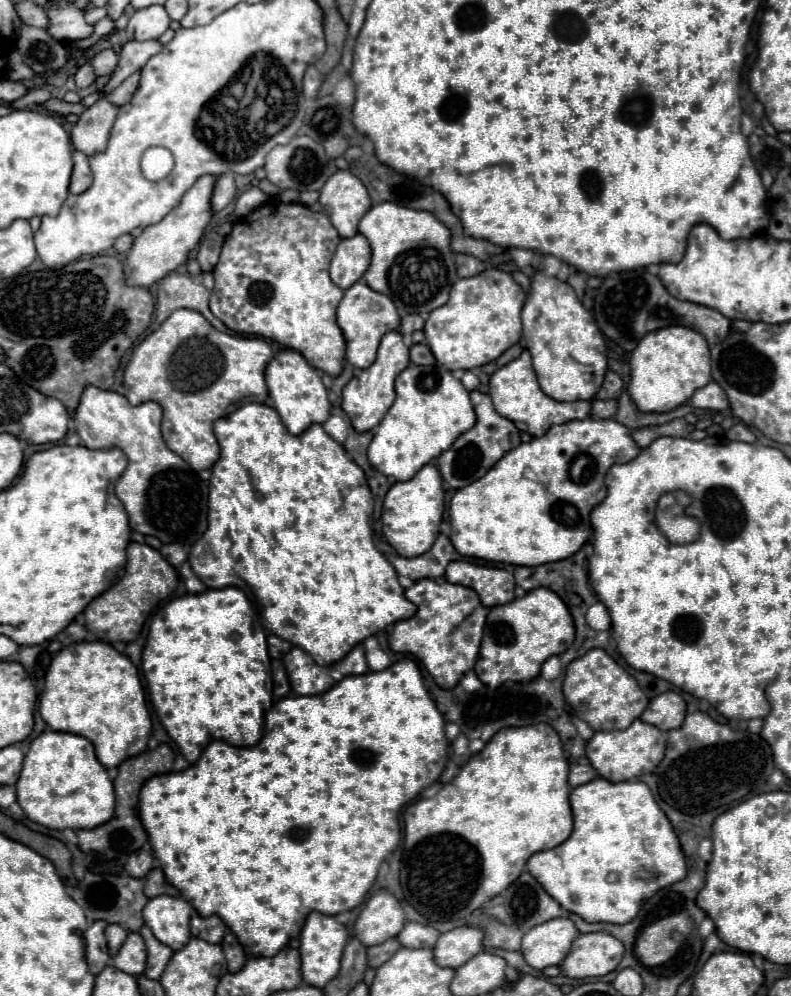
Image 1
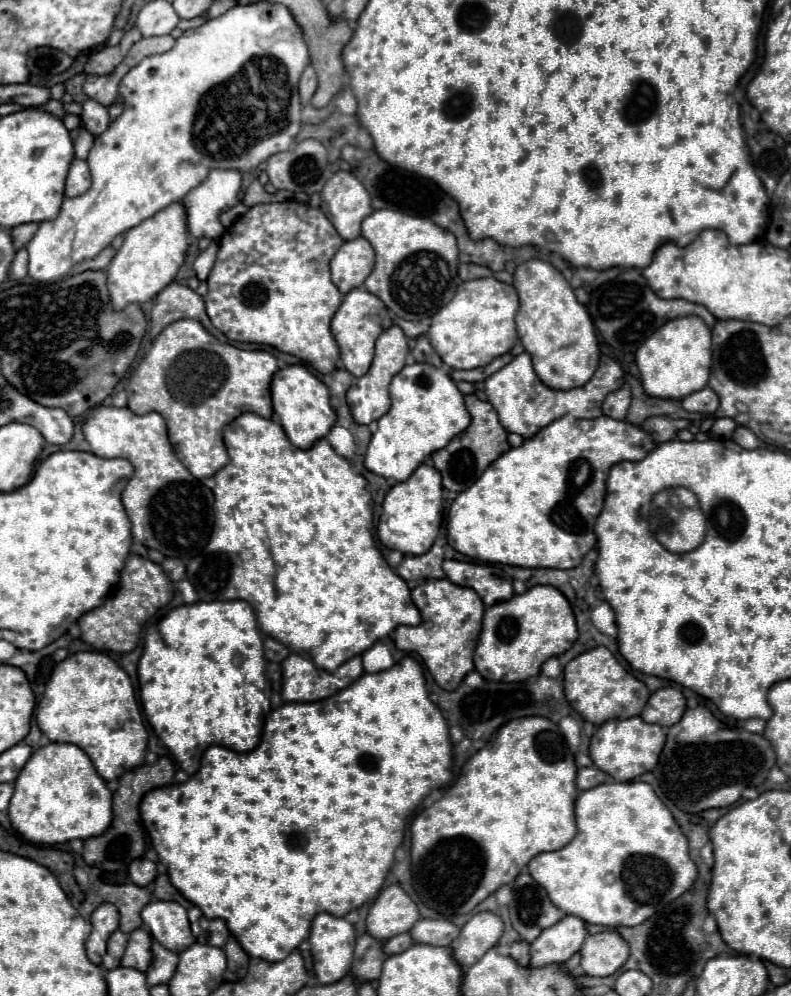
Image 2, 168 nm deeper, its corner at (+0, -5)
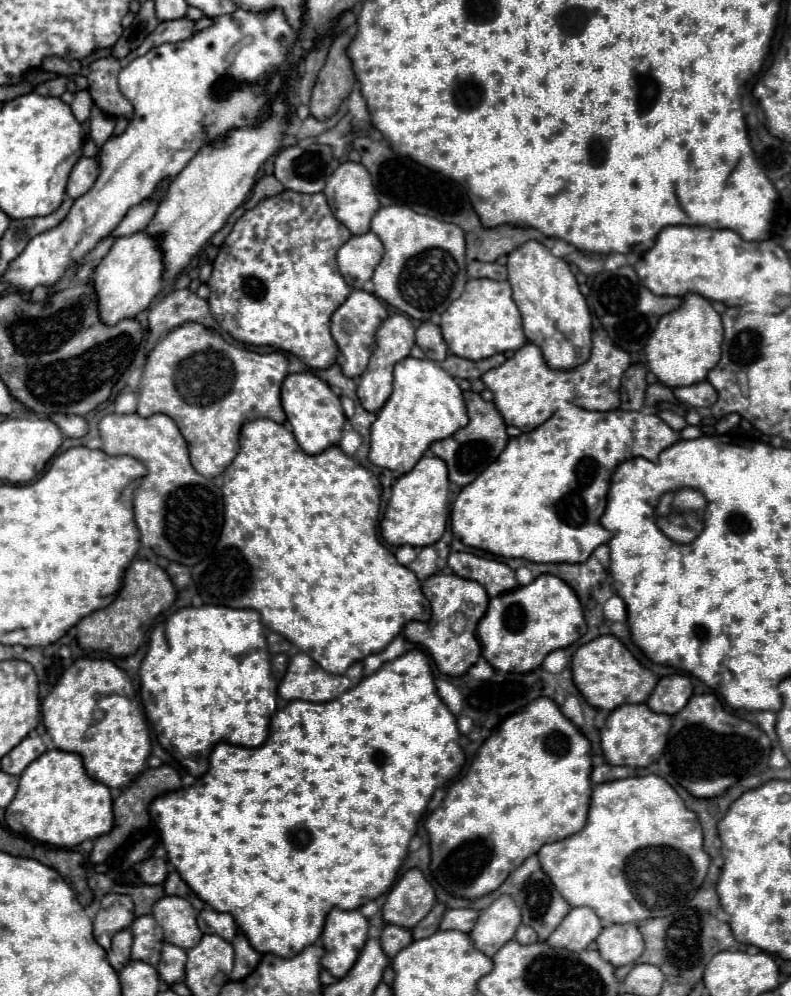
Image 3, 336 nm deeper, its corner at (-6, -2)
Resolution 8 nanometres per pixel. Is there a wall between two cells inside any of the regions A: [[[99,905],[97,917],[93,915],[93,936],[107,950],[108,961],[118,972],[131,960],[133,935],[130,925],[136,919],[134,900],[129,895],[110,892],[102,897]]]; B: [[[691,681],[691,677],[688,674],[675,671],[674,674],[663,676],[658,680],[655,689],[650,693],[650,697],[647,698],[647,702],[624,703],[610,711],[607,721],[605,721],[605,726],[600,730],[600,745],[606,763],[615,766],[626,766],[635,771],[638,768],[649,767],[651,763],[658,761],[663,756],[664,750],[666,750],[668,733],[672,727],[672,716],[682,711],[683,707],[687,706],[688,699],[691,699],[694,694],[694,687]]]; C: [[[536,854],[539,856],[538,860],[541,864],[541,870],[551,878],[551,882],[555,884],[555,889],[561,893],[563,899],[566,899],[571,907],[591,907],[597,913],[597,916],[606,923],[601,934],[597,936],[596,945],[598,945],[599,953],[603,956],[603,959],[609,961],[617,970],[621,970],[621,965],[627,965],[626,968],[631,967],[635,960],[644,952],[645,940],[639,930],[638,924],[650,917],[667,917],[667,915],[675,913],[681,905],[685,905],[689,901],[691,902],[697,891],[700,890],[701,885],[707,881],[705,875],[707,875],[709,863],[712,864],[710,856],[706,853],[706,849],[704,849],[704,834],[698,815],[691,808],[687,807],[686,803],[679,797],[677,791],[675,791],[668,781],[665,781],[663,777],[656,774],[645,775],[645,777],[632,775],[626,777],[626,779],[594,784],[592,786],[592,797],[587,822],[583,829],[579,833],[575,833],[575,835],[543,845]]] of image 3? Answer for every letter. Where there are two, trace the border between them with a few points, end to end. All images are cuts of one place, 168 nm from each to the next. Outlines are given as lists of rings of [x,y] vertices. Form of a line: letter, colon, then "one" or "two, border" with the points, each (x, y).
A: two, border (129, 928), (119, 930), (111, 938), (107, 951)
B: two, border (645, 703), (656, 712), (663, 712), (671, 716)
C: two, border (606, 924), (625, 922), (637, 924)

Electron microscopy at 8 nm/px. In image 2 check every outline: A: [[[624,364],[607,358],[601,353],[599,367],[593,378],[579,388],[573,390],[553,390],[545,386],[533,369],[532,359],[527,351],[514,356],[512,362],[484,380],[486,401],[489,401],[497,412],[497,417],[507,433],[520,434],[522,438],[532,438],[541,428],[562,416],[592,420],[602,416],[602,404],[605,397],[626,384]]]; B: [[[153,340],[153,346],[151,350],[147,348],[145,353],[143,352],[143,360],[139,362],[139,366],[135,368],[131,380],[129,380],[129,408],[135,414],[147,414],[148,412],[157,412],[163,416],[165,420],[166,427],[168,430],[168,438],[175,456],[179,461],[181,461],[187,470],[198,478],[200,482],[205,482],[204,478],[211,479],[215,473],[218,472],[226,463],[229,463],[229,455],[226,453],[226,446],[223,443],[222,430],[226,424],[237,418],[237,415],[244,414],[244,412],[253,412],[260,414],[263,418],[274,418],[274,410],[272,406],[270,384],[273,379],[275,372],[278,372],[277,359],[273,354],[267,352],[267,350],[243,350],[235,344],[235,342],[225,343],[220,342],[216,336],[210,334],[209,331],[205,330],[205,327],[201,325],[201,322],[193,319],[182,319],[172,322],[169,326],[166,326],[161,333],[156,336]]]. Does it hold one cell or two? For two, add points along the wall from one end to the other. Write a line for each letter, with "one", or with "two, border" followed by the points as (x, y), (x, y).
A: one
B: one

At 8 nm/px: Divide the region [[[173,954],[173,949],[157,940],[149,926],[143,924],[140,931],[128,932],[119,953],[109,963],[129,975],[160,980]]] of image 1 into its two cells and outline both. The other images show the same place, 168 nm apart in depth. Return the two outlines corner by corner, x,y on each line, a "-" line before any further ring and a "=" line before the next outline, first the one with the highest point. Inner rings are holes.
143,924
138,932
143,937
147,949
145,972
142,975
150,980
160,980
174,951
157,940
148,925
=
128,932
125,943
119,953
110,960
110,964
121,972
140,976
145,972
147,949
139,932

